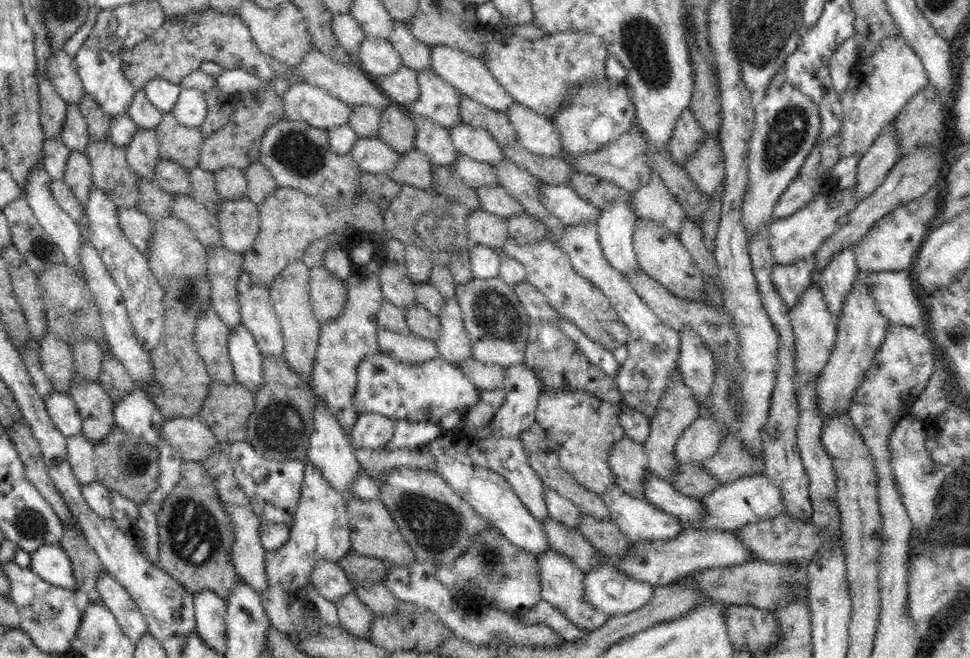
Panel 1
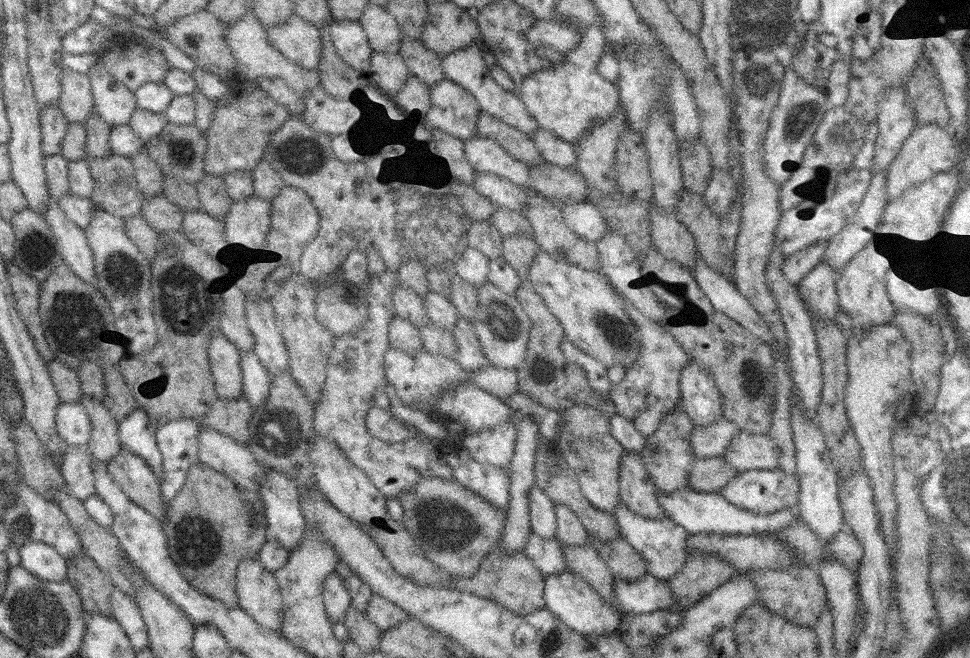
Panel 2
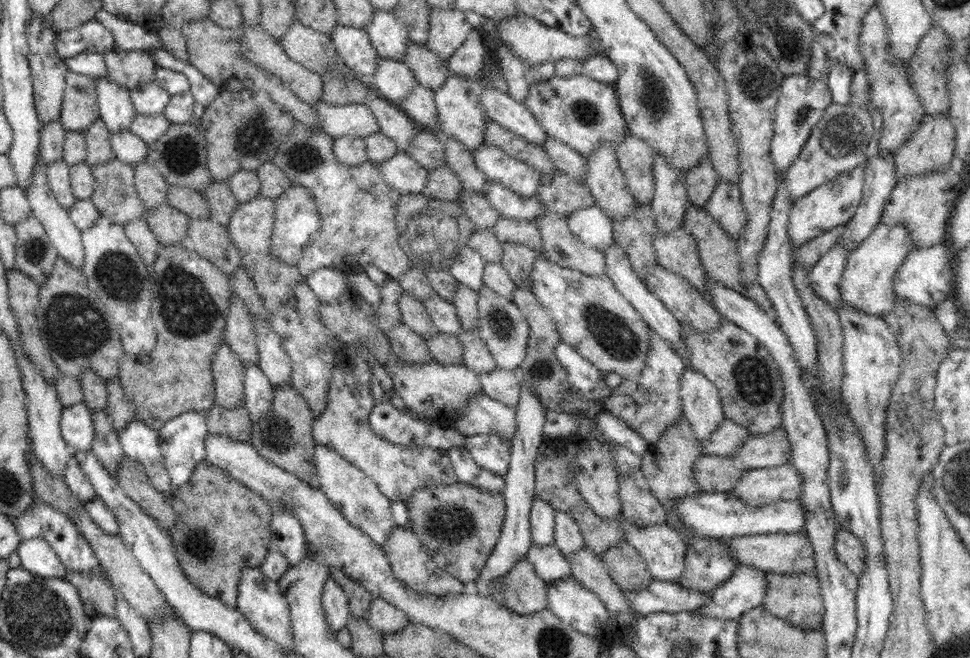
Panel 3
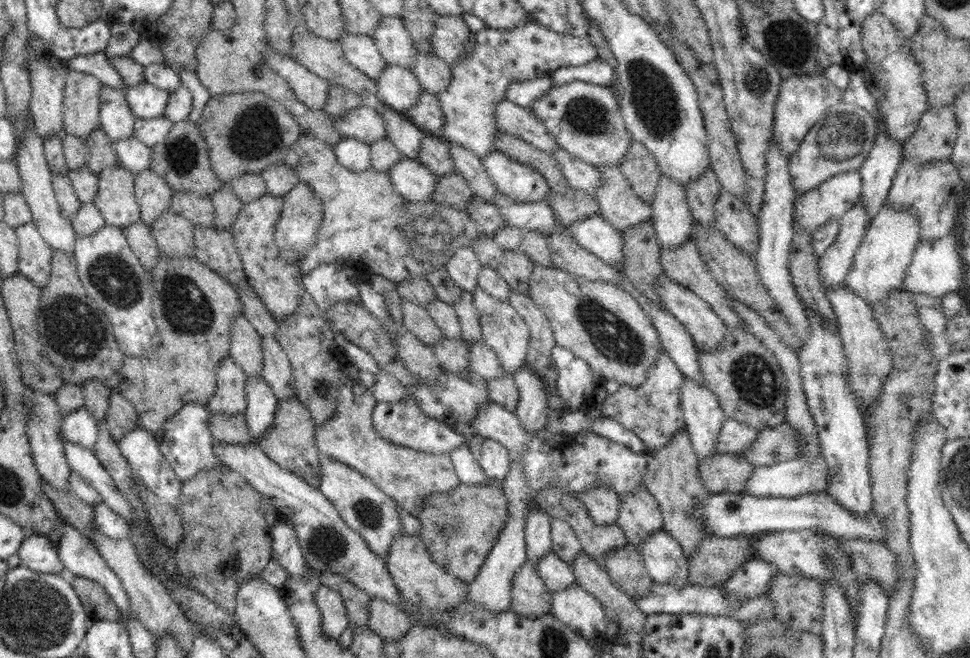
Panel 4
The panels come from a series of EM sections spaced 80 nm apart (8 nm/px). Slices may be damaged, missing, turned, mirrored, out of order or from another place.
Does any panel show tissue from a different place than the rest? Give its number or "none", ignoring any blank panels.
none

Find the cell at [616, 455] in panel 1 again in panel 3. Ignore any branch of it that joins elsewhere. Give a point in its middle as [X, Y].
[639, 506]

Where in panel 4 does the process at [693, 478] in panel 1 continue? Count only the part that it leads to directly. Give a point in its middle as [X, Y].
[722, 473]

